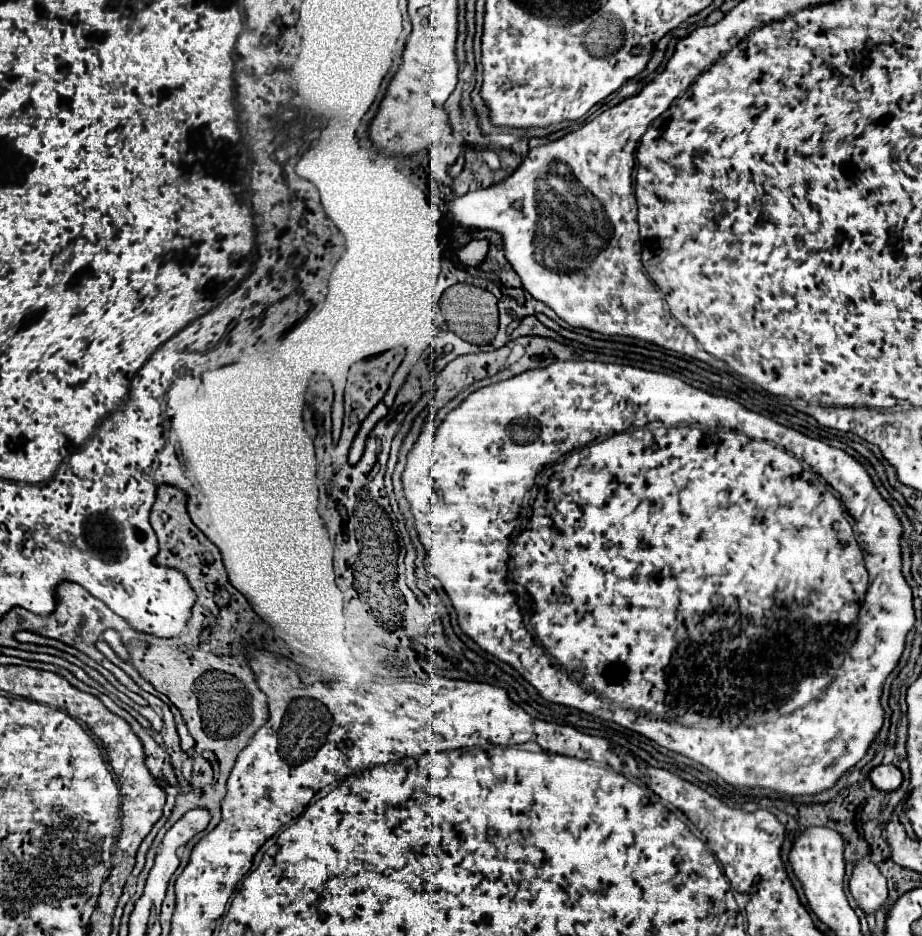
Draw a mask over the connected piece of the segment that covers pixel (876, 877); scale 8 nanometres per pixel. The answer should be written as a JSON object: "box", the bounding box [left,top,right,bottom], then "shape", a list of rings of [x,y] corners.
{"box":[848,858,888,914],"shape":[[[862,858],[854,864],[848,888],[866,914],[872,914],[888,898],[886,878],[880,874],[876,864],[870,862],[868,858]]]}

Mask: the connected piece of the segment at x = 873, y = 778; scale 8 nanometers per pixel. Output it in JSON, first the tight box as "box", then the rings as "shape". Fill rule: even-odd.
{"box":[870,764,902,792],"shape":[[[880,764],[870,772],[870,782],[884,792],[896,790],[902,784],[902,772],[894,764]]]}

